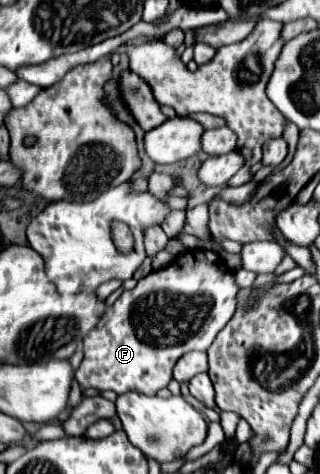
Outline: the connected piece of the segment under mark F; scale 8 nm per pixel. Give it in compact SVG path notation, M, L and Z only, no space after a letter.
M188 250L188 252L180 254L170 266L166 266L166 268L162 268L162 270L156 270L156 272L150 272L148 276L144 276L142 280L138 280L138 284L136 284L132 290L124 290L124 292L120 294L120 298L118 298L112 306L108 306L106 314L100 318L100 322L98 322L98 324L90 330L90 334L84 338L84 358L82 358L80 368L76 370L76 380L80 382L82 388L114 390L116 394L124 394L124 392L134 390L134 392L140 392L140 394L146 394L146 396L156 396L156 392L162 390L162 388L166 388L168 382L172 380L172 368L174 368L174 364L178 362L178 358L180 358L182 354L186 354L186 352L190 352L190 350L202 350L202 352L206 352L206 350L210 348L210 344L214 342L216 334L218 334L218 332L226 326L226 322L234 316L236 304L238 304L238 300L236 300L238 292L240 292L240 288L238 288L238 284L236 284L236 280L234 280L234 272L222 262L222 258L220 258L218 252L202 250L202 254L200 254L200 252L196 252L196 250Z

